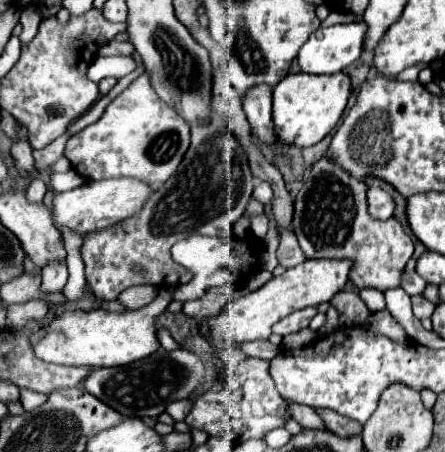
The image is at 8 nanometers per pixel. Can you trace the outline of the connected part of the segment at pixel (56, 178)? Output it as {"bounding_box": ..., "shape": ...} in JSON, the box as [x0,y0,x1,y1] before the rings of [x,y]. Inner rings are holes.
{"bounding_box":[49,169,83,191],"shape":[[[69,169],[67,173],[55,173],[51,175],[51,181],[49,181],[53,191],[69,191],[69,189],[79,187],[81,183],[83,183],[83,177],[75,175],[73,169]]]}

